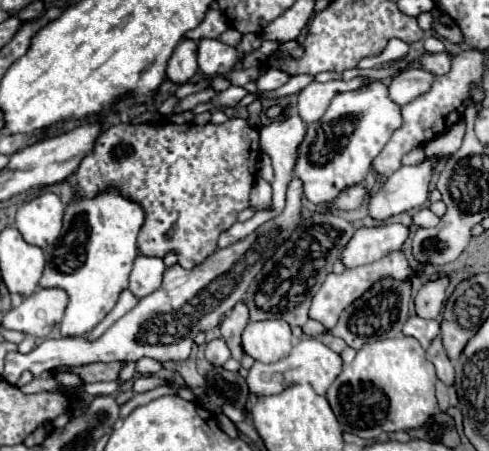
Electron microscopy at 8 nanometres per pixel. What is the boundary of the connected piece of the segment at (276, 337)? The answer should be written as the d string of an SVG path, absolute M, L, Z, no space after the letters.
M282 319L248 323L242 333L244 353L262 363L274 363L292 349L290 325Z

